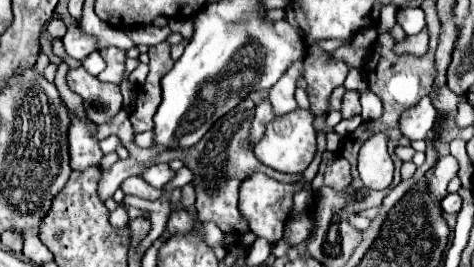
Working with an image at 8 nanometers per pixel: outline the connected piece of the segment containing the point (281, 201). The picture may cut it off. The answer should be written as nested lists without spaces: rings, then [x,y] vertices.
[[[254,174],[248,180],[244,180],[244,184],[240,188],[238,210],[240,210],[240,214],[244,214],[250,230],[256,236],[268,240],[270,244],[276,244],[282,238],[284,224],[286,224],[286,220],[290,216],[290,210],[292,210],[292,196],[294,196],[296,184],[298,182],[292,182],[292,184],[278,182],[278,180],[274,180],[266,174]]]

